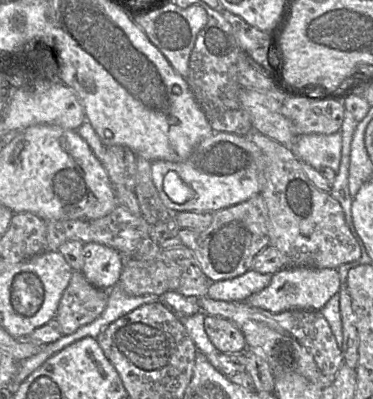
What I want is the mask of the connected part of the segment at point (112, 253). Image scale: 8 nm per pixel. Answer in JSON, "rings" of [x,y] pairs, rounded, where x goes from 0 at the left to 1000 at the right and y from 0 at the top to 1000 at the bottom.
{"rings":[[[223,612],[217,684],[255,719],[292,727],[308,717],[330,674],[324,639],[306,624],[263,612]]]}

